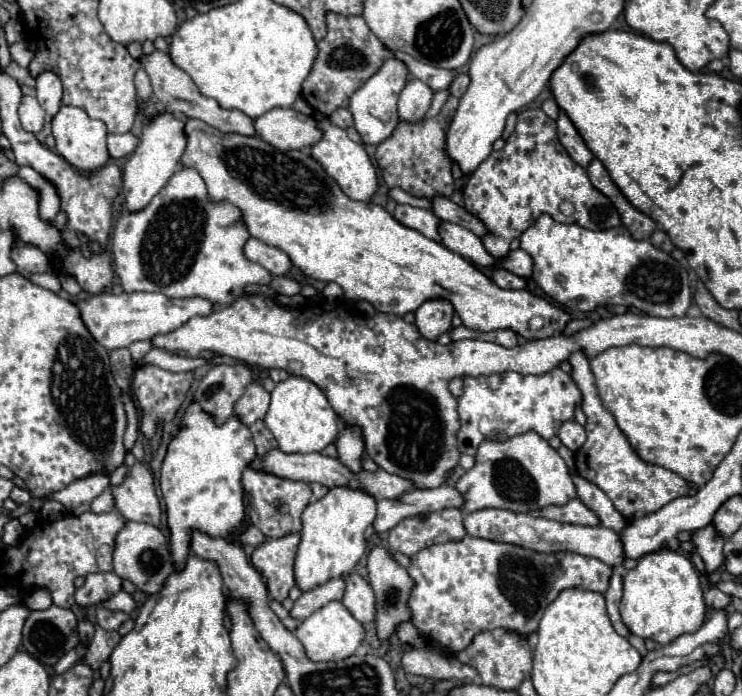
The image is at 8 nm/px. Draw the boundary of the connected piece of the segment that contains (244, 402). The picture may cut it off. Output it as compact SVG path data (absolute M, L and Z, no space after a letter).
M249 383L245 393L239 397L239 401L233 407L233 415L243 425L253 425L255 421L263 419L269 409L269 393L261 383Z

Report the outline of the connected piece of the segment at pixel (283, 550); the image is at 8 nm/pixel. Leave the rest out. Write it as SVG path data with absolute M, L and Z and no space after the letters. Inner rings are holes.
M293 533L281 539L269 539L251 553L251 561L267 579L267 591L275 601L283 601L291 587L295 587L293 563L297 545L299 533Z

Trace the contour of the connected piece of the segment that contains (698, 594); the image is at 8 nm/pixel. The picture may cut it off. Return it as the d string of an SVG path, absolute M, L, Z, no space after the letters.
M677 551L643 555L637 567L623 577L621 619L633 635L653 639L659 645L669 645L679 635L695 633L705 619L705 601L699 573L693 563Z

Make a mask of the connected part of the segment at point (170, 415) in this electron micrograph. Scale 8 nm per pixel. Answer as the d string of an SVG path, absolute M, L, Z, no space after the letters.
M141 365L135 369L135 377L131 381L131 393L133 393L133 399L137 403L137 407L141 409L141 425L139 425L139 431L149 439L155 435L155 431L173 421L181 403L185 401L185 395L193 383L195 375L193 371L185 371L185 373L171 373L171 371L165 371L161 367L155 367L155 365Z

